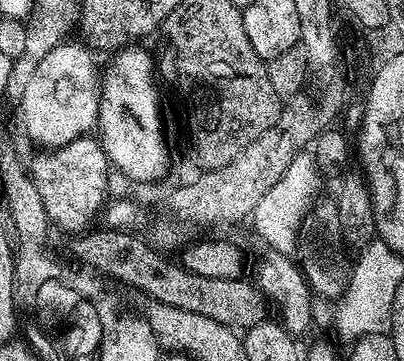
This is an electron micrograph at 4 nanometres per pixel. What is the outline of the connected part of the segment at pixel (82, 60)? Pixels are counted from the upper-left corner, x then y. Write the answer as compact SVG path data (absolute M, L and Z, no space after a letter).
M61 43L54 50L48 51L48 55L40 60L39 65L30 77L25 78L23 84L26 86L22 89L22 121L26 124L26 133L36 141L48 143L47 145L66 144L72 138L89 134L98 123L98 108L102 98L98 65L85 44L70 44Z

